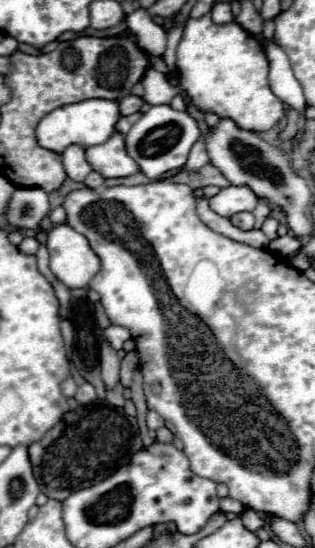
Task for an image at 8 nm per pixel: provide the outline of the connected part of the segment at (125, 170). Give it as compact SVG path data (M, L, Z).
M115 132L105 144L85 148L87 162L105 178L121 178L135 174L137 162L125 152L125 136Z

